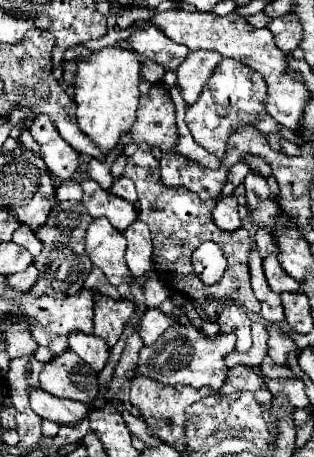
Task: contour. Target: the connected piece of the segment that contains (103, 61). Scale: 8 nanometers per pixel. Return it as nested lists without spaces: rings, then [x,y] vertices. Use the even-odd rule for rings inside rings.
[[[112,45],[100,51],[90,51],[88,57],[78,59],[78,77],[74,87],[74,101],[78,103],[78,127],[104,151],[110,153],[118,145],[122,131],[128,131],[136,121],[138,111],[138,83],[140,61],[136,51]]]

